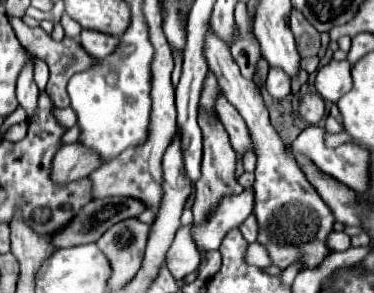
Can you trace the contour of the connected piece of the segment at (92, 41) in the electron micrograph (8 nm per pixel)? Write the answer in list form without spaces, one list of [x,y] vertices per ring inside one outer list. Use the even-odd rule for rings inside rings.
[[[84,29],[82,35],[80,35],[80,43],[84,45],[84,49],[86,49],[92,57],[96,57],[96,59],[106,59],[106,57],[112,55],[114,49],[118,47],[120,37],[106,35],[106,33],[100,33],[100,31],[88,31],[88,29]]]

